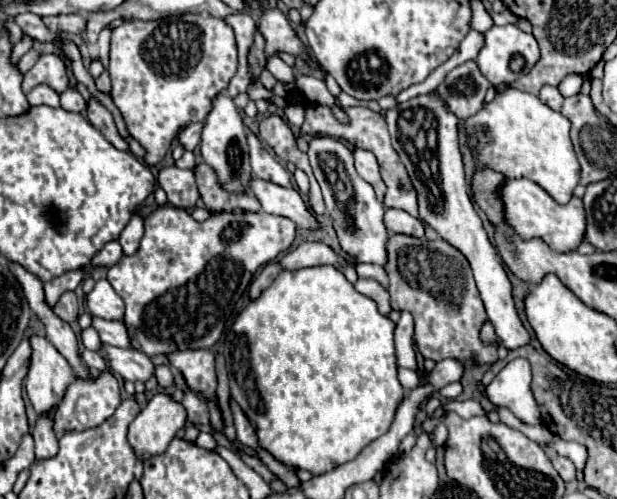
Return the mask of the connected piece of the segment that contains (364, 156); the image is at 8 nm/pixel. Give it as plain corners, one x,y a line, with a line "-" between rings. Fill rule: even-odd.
354,147
352,155
354,155
354,161
356,161
356,171
360,173
362,179
366,179
374,187
376,197
382,201
386,185
380,177
380,169
378,169
378,161
376,161
374,153
370,153
366,149
360,149
360,147

